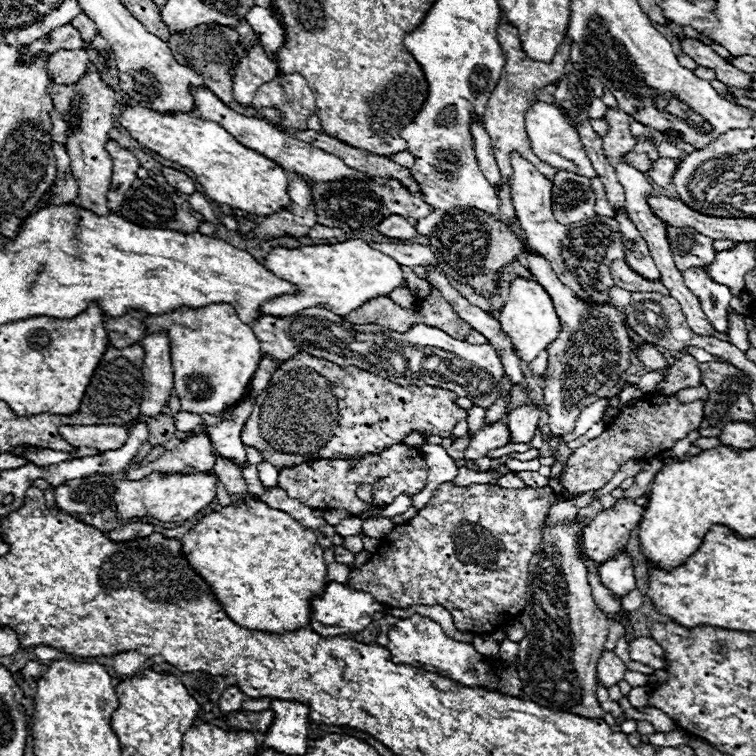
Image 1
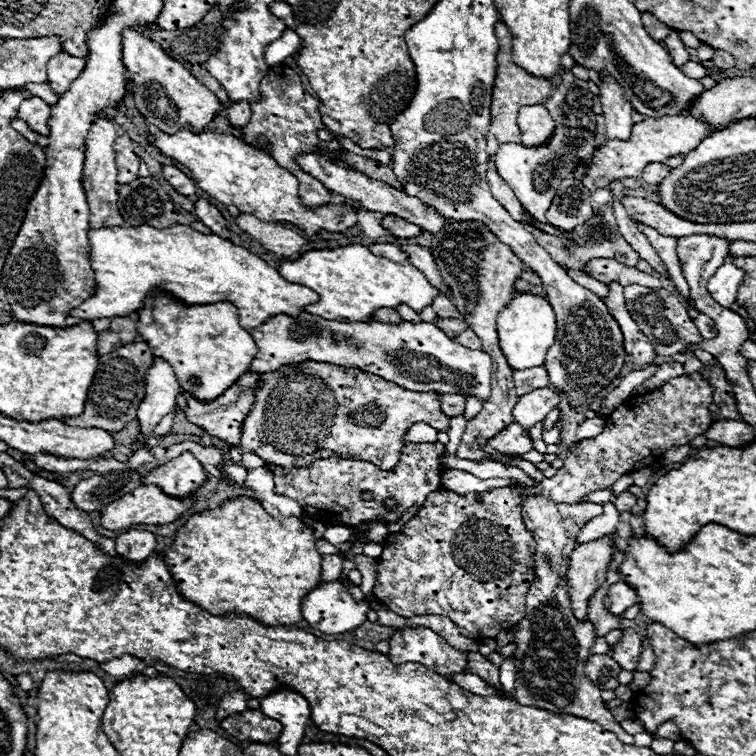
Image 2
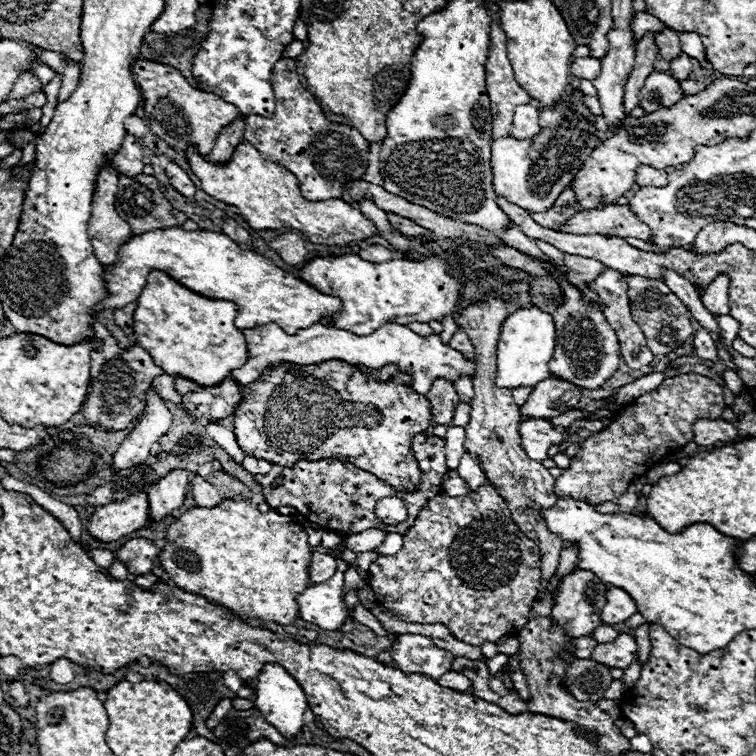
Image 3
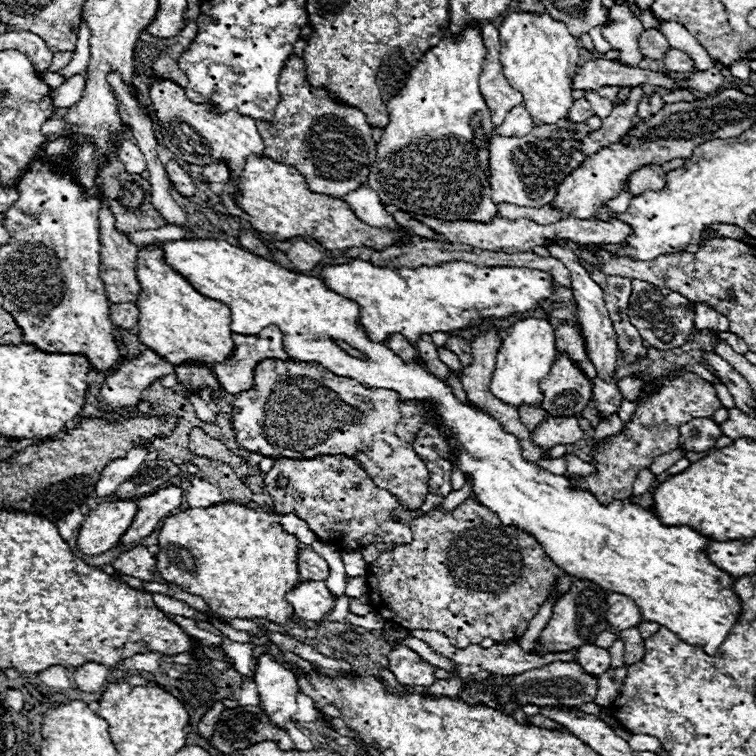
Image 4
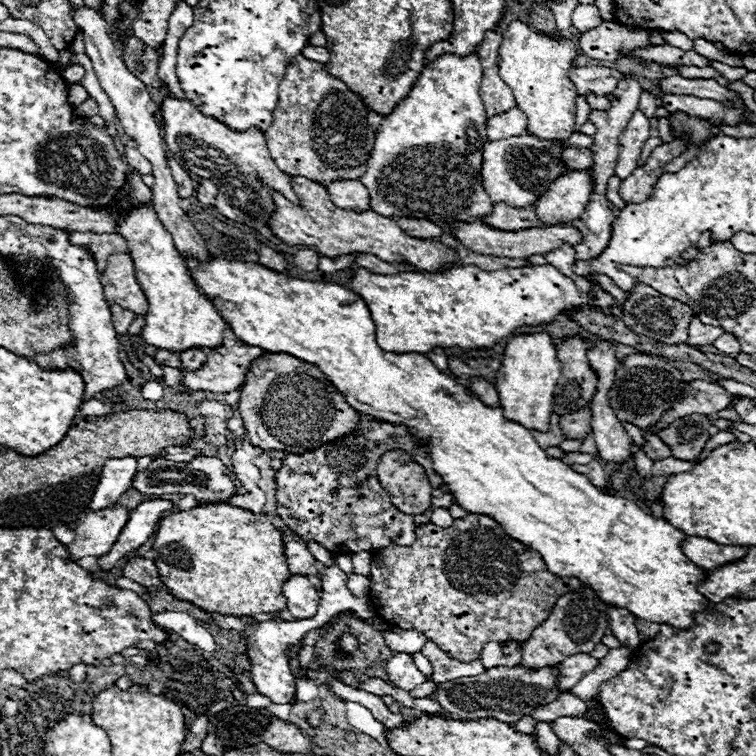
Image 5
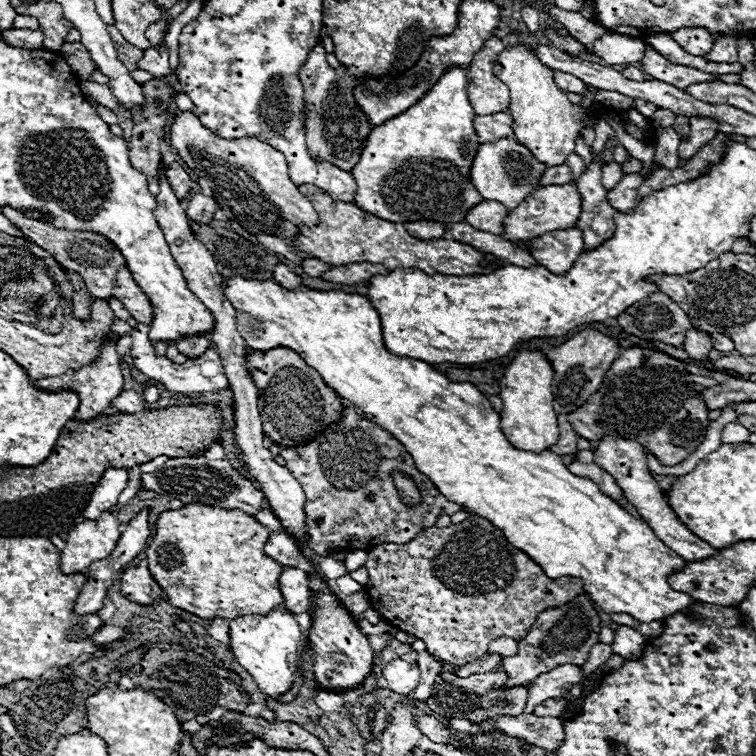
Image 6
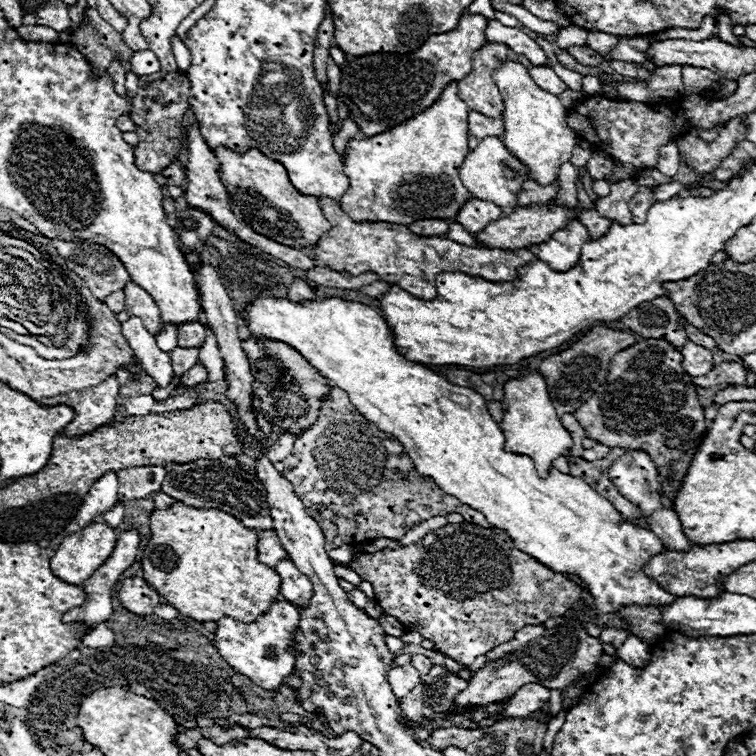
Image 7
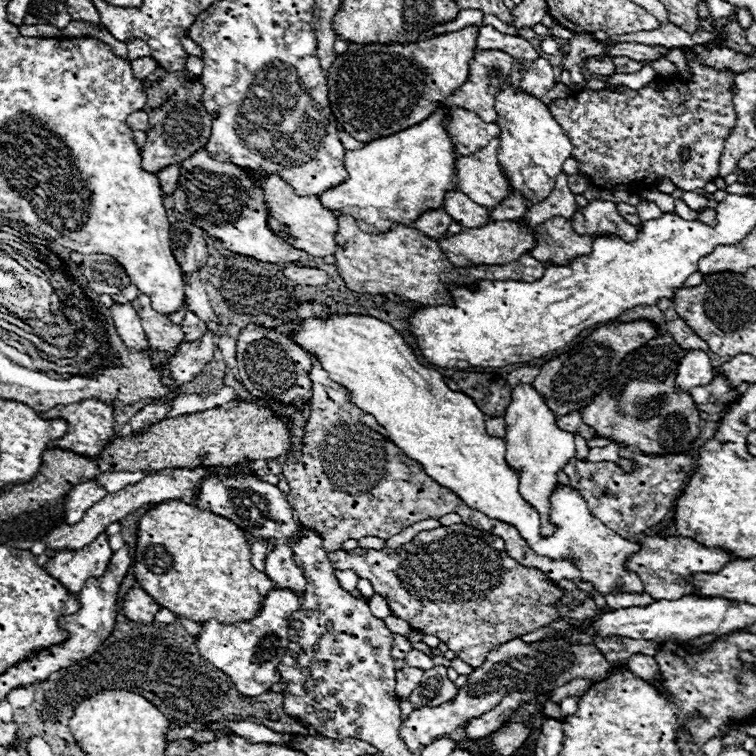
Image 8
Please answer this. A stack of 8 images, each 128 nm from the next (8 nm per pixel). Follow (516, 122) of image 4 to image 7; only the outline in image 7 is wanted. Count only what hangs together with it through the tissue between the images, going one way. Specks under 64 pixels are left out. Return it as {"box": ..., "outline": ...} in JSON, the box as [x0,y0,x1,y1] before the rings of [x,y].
{"box":[468,112,504,150],"outline":[[[478,112],[468,114],[468,144],[474,150],[486,136],[502,136],[504,122],[502,118],[488,118]]]}

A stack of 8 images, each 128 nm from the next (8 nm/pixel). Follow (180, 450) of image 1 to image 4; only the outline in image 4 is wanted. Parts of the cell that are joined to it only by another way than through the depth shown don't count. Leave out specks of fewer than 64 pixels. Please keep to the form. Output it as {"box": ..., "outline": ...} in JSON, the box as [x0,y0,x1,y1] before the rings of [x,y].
{"box":[120,484,182,544],"outline":[[[168,484],[166,488],[158,488],[154,494],[138,500],[138,514],[128,532],[122,536],[120,544],[132,544],[140,538],[146,538],[156,524],[168,516],[182,502],[182,488],[178,484]]]}

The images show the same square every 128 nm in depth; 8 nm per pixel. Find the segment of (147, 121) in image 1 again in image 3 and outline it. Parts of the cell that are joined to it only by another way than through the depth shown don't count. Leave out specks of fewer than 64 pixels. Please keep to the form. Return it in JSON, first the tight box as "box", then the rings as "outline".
{"box":[186,142,378,244],"outline":[[[240,142],[236,146],[228,164],[210,162],[208,158],[200,156],[196,144],[186,150],[186,160],[192,172],[198,176],[202,190],[220,202],[236,206],[240,210],[240,216],[254,230],[296,228],[304,234],[306,240],[314,244],[348,244],[354,240],[364,240],[378,232],[376,226],[346,200],[332,198],[322,202],[310,202],[302,198],[296,176],[284,166],[264,160],[260,152],[256,152],[256,148],[248,142]]]}

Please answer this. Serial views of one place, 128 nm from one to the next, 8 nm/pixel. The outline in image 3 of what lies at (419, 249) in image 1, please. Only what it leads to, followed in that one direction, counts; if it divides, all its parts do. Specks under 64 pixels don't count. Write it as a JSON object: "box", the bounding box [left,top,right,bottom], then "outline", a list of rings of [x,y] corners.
{"box":[358,244,396,262],"outline":[[[368,244],[366,248],[362,248],[358,252],[364,260],[370,260],[370,262],[388,262],[392,258],[396,258],[396,254],[392,254],[392,250],[380,246],[380,244]]]}

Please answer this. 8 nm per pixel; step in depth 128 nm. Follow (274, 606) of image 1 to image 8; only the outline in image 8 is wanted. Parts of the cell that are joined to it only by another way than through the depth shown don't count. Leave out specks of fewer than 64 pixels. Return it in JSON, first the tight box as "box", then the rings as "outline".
{"box":[134,500,274,622],"outline":[[[182,500],[160,502],[140,518],[134,552],[134,576],[140,588],[144,588],[160,606],[194,622],[206,622],[212,618],[218,622],[252,620],[262,608],[264,596],[274,588],[274,582],[268,578],[268,574],[252,566],[250,540],[236,524],[224,520],[224,516],[198,510]]]}

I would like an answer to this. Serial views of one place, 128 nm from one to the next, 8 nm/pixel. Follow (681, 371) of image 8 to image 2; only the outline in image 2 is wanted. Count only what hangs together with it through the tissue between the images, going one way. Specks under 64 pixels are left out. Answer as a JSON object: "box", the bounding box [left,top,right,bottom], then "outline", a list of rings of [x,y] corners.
{"box":[708,256,744,308],"outline":[[[726,256],[724,264],[708,280],[710,296],[724,308],[730,308],[736,302],[736,292],[742,282],[742,276],[744,276],[744,272],[734,264],[732,256]]]}

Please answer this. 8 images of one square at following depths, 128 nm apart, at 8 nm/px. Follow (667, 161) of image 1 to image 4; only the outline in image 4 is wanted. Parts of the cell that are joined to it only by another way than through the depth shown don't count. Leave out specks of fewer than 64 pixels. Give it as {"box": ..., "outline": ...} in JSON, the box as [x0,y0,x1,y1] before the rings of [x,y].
{"box":[628,166,666,196],"outline":[[[644,166],[644,168],[630,174],[628,192],[632,196],[638,196],[644,190],[662,190],[664,184],[666,184],[664,176],[666,174],[664,174],[664,170],[660,166]]]}

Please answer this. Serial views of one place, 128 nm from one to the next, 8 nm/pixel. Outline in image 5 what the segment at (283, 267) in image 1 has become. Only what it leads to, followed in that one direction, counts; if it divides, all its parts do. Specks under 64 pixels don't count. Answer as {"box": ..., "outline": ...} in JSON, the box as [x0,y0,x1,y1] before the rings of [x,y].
{"box":[348,264,590,354],"outline":[[[548,264],[492,272],[478,266],[454,266],[444,272],[398,272],[392,276],[356,268],[348,288],[366,302],[376,324],[378,346],[400,354],[426,354],[434,346],[492,348],[498,340],[510,338],[516,328],[552,322],[570,308],[590,306],[590,298]]]}

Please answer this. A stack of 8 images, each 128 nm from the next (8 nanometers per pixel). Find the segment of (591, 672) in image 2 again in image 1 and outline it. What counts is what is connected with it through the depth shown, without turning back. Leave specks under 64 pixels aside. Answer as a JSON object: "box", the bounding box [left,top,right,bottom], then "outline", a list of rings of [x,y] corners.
{"box":[596,652,626,688],"outline":[[[604,652],[602,658],[598,660],[598,670],[596,672],[598,672],[598,680],[610,688],[624,678],[626,666],[614,652]]]}

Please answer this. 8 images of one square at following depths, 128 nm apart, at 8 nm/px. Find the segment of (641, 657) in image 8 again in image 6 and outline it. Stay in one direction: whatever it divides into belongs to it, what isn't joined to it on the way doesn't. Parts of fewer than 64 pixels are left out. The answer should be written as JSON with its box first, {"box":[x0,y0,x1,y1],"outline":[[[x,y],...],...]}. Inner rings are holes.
{"box":[612,626,644,658],"outline":[[[618,626],[618,630],[614,632],[614,642],[612,642],[612,650],[620,656],[626,658],[638,658],[642,654],[642,646],[644,646],[644,636],[640,632],[636,632],[634,628],[628,626]],[[638,650],[638,656],[630,656],[632,652]]]}

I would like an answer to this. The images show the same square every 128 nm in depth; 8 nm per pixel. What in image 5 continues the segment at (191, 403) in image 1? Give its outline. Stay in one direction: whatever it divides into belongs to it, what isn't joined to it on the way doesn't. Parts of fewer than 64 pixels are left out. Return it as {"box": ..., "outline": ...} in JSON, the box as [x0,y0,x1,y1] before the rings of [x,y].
{"box":[116,206,228,354],"outline":[[[146,206],[132,210],[130,214],[122,216],[116,232],[128,240],[136,280],[148,300],[148,314],[144,316],[146,326],[140,334],[144,344],[178,354],[190,348],[218,348],[226,338],[228,324],[218,314],[214,304],[198,292],[186,264],[174,248],[172,236],[162,228],[156,212]]]}

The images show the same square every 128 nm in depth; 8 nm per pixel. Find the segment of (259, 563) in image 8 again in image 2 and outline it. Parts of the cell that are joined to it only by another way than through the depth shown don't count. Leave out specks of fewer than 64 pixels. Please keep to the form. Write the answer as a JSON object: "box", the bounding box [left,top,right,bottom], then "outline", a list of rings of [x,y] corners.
{"box":[322,554,344,580],"outline":[[[324,554],[322,556],[322,580],[338,580],[342,572],[344,558],[340,554]]]}

